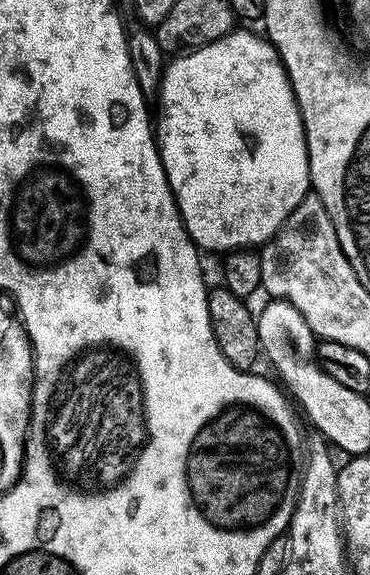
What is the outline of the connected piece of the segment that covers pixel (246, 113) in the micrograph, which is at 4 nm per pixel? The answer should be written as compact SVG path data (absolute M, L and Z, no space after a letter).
M231 30L223 38L211 42L202 48L194 48L168 61L165 75L161 77L161 117L155 120L155 139L161 153L163 170L169 179L173 197L177 199L177 209L181 212L181 221L185 223L187 234L193 239L198 249L209 252L228 253L230 250L245 250L250 246L264 245L281 229L281 223L292 214L295 206L305 196L310 195L309 151L305 141L305 127L301 121L301 111L293 93L293 87L285 73L285 63L279 53L273 49L264 35L256 36L253 32Z

